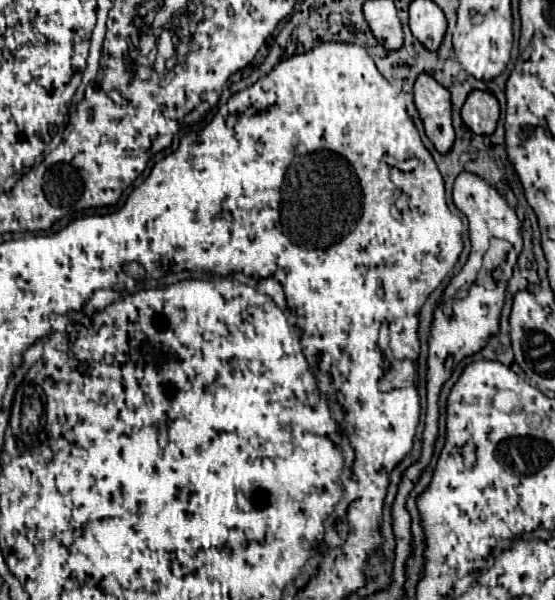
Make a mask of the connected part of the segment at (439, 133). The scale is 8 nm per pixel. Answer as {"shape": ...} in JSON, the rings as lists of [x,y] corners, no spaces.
{"shape":[[[420,74],[414,84],[414,104],[424,122],[426,136],[432,140],[438,152],[446,154],[454,142],[450,92],[430,74]]]}

